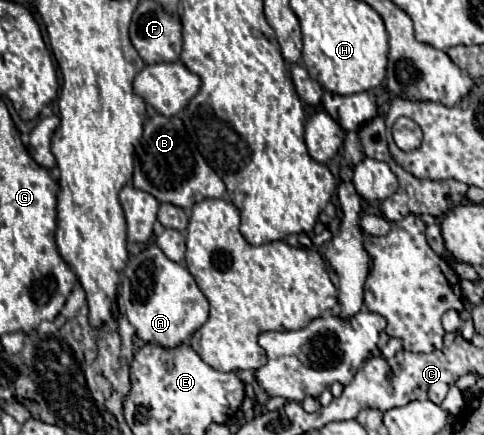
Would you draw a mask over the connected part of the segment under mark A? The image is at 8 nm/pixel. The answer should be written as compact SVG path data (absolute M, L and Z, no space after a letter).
M150 246L138 256L130 256L120 272L118 294L126 318L136 328L138 338L166 350L184 344L208 320L208 300L198 290L192 274L182 264L168 260L158 246Z

